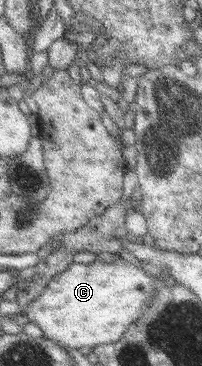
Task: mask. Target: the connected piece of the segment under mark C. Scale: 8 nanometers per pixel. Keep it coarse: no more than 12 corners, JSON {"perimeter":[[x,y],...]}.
{"perimeter":[[136,261],[73,262],[28,304],[44,338],[116,342],[155,296]]}

